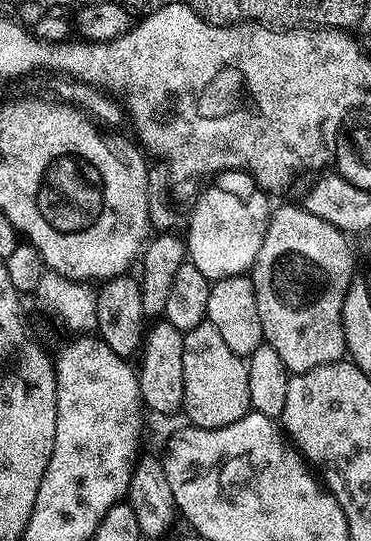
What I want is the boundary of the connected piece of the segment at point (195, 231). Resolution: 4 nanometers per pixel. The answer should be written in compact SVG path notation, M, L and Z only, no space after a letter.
M219 172L213 177L211 188L202 192L202 197L194 204L194 213L190 216L190 229L184 232L189 263L200 270L210 281L240 276L249 273L256 262L256 254L260 254L260 246L264 242L266 227L272 211L271 197L259 188L257 182L247 172Z

